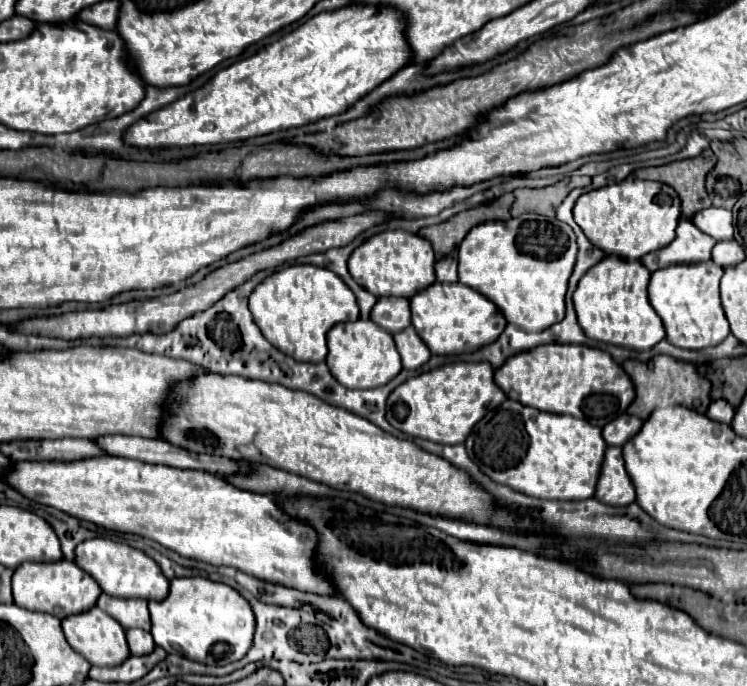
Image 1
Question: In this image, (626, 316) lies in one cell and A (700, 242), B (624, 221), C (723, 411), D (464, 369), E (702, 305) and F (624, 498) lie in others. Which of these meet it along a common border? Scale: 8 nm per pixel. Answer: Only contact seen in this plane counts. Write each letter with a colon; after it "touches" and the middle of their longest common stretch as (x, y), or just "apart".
A: touches (645, 266)
B: touches (623, 257)
C: apart
D: apart
E: touches (653, 307)
F: apart

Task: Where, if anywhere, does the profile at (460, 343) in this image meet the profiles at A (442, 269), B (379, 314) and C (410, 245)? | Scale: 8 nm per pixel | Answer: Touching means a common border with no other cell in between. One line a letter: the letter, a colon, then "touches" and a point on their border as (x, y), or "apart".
A: touches (446, 282)
B: touches (410, 312)
C: touches (421, 289)

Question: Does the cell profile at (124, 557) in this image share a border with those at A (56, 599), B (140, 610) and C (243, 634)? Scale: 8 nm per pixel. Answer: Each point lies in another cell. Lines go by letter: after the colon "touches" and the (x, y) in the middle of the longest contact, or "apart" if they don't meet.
A: touches (88, 574)
B: touches (125, 597)
C: touches (165, 597)

